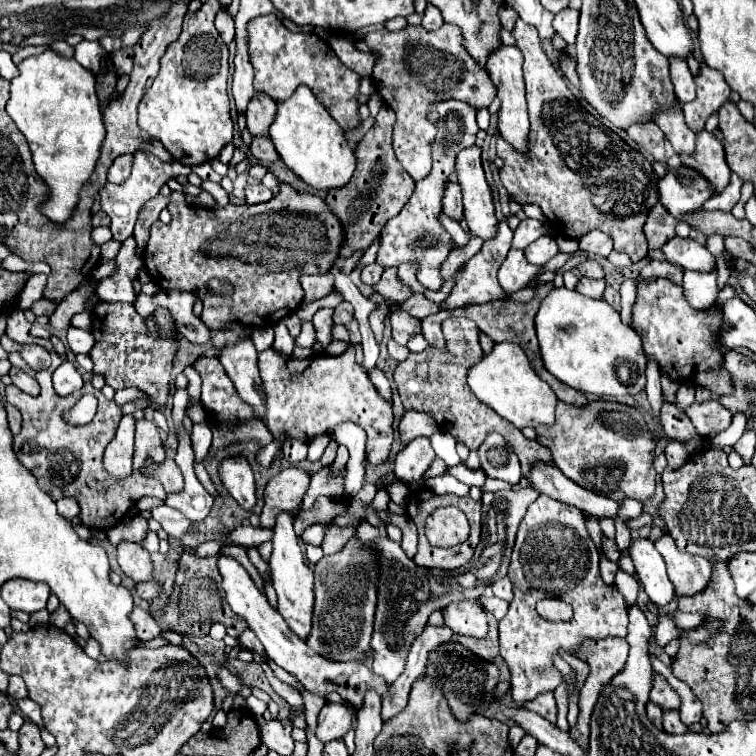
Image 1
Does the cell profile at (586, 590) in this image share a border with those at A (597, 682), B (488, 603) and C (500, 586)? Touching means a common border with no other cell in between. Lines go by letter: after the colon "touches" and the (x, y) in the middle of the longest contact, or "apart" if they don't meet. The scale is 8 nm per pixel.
A: touches (598, 639)
B: touches (506, 613)
C: touches (511, 587)

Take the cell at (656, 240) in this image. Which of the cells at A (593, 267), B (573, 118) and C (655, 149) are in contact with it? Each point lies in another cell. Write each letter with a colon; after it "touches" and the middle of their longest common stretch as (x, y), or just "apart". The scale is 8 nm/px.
A: apart
B: touches (644, 223)
C: apart

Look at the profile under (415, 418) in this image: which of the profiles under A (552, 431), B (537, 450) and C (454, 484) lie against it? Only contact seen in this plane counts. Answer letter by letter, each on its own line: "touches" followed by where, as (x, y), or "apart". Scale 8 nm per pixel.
A: apart
B: touches (425, 412)
C: apart

